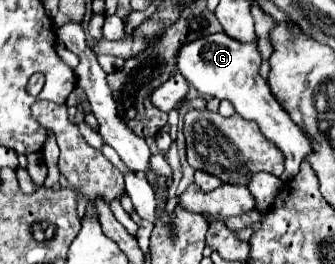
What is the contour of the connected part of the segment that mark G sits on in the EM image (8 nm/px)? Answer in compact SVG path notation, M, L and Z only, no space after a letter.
M222 32L218 34L210 34L206 38L196 38L194 42L188 42L186 46L182 46L182 50L178 50L178 72L188 80L190 86L194 86L198 90L200 96L204 98L226 98L234 104L236 112L246 118L246 120L254 120L260 126L260 132L274 142L284 158L286 158L286 170L280 176L282 182L290 182L298 170L300 170L300 162L312 152L310 140L306 138L306 134L302 134L302 130L290 120L288 112L282 110L282 106L276 102L276 98L270 94L270 88L266 84L266 80L258 74L260 70L260 54L256 48L256 42L250 44L242 44Z

